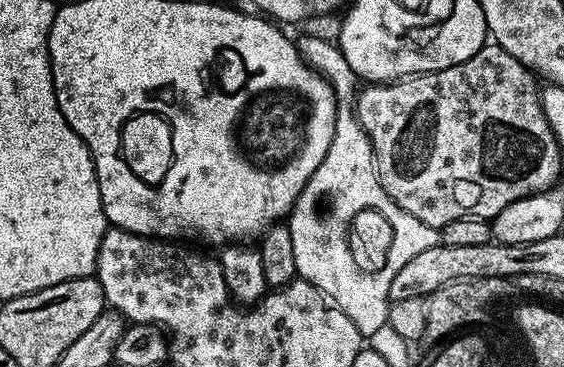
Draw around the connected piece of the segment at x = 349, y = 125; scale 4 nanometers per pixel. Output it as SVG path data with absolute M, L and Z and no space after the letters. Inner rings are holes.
M307 33L297 36L296 47L309 66L323 74L332 84L336 95L336 121L334 139L330 143L330 151L326 151L326 159L318 163L318 171L310 175L306 187L296 200L286 224L290 235L294 239L294 263L296 272L305 281L318 287L328 296L332 304L337 305L358 327L361 338L366 339L378 331L378 327L388 324L388 310L390 306L390 287L394 275L419 255L426 251L426 247L441 244L442 233L439 229L432 229L426 223L414 219L386 191L376 173L376 158L372 156L372 141L368 133L361 126L357 117L357 99L359 97L360 79L346 62L339 46L335 42L310 36Z

